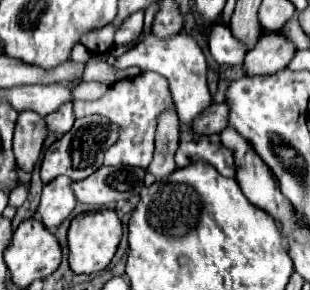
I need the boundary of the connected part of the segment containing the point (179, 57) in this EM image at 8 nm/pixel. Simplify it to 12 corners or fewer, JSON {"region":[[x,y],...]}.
{"region":[[180,30],[120,56],[168,80],[182,124],[210,106],[204,52]]}

